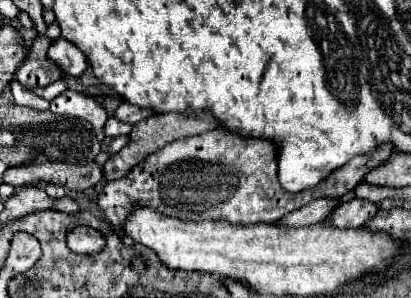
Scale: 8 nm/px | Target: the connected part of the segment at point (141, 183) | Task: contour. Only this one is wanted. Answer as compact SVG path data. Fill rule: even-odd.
M213 130L213 132L205 132L199 136L191 136L191 138L183 138L183 140L175 140L171 144L167 144L165 148L161 148L159 152L147 156L141 164L137 164L135 168L131 168L131 172L127 172L125 178L115 180L115 182L107 182L99 194L97 206L101 210L101 214L115 226L121 228L123 222L127 220L127 216L131 214L131 204L147 204L159 212L163 212L165 216L177 216L183 220L219 220L225 218L231 224L255 224L255 222L277 222L281 220L285 214L299 210L301 206L305 206L309 200L313 198L339 198L343 194L347 194L349 190L353 190L361 180L363 174L375 166L381 166L389 160L391 156L391 144L381 144L379 148L375 148L375 152L367 154L367 156L355 156L347 162L347 166L337 168L335 172L331 172L331 176L327 176L327 180L323 180L321 184L315 186L315 190L305 190L299 194L291 194L287 190L281 188L279 180L277 180L277 146L271 140L263 140L263 138L245 138L245 136L237 136L235 132L227 132L227 130Z

